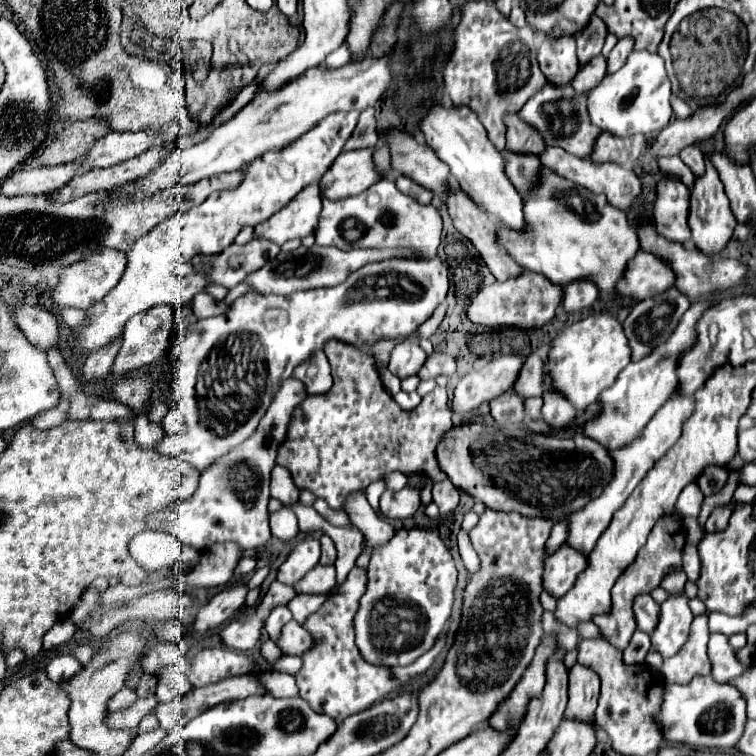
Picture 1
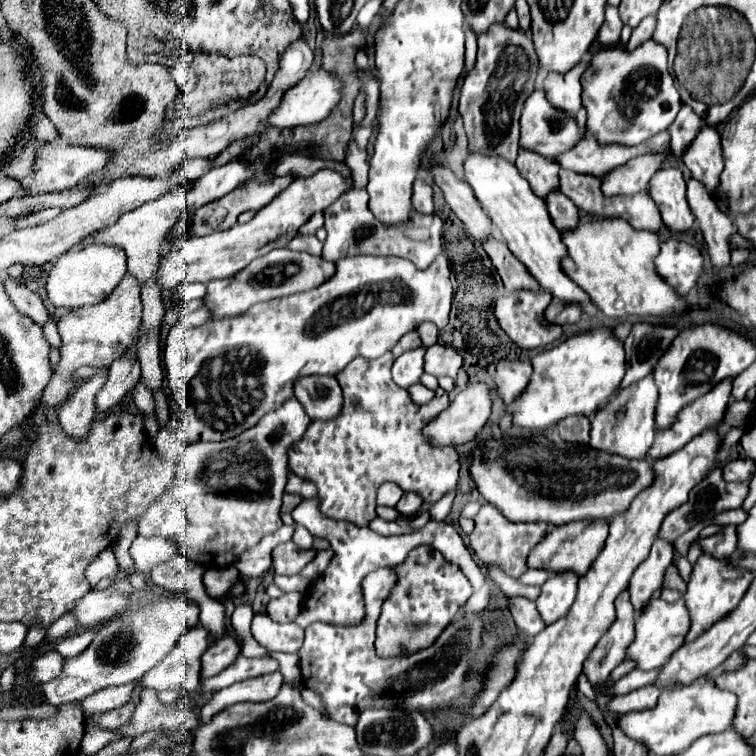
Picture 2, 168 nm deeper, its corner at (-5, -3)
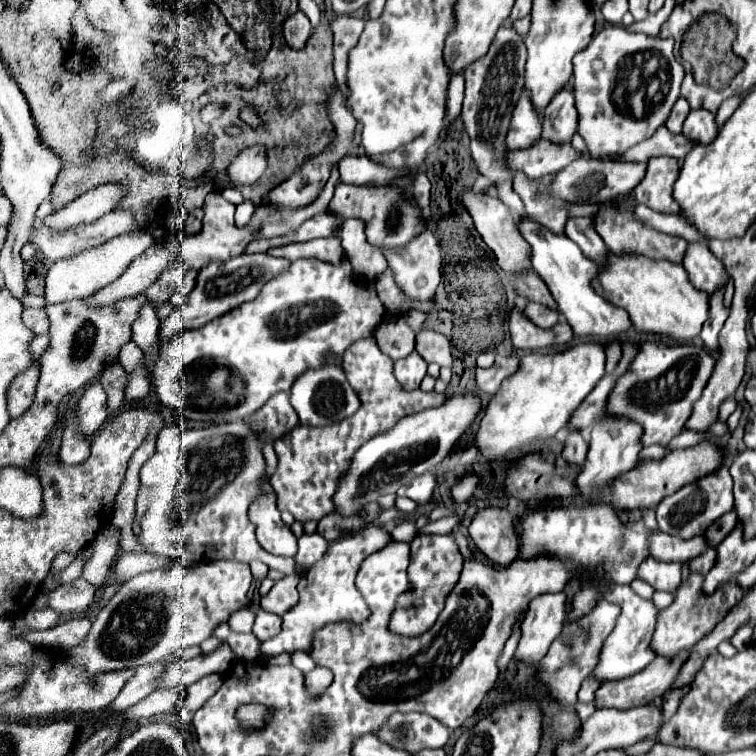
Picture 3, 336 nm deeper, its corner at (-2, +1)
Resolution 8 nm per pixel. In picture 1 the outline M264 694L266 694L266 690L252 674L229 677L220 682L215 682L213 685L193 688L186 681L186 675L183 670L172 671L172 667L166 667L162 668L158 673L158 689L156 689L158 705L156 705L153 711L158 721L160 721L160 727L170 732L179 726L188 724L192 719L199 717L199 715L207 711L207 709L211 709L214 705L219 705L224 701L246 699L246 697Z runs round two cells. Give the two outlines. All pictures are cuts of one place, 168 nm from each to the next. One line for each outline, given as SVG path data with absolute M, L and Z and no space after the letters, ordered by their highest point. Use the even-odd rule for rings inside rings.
M172 667L162 668L158 673L158 689L156 698L159 703L174 701L177 697L185 695L193 689L193 686L186 681L183 670L172 671Z
M252 674L239 675L236 677L229 677L223 679L220 682L215 682L213 685L208 685L201 688L193 688L190 692L185 693L174 699L174 701L169 701L166 703L159 703L156 705L154 715L160 721L160 727L163 730L170 732L179 726L188 724L188 722L199 717L207 709L211 709L214 705L219 705L224 701L246 699L250 696L258 696L266 694L264 687L255 679Z

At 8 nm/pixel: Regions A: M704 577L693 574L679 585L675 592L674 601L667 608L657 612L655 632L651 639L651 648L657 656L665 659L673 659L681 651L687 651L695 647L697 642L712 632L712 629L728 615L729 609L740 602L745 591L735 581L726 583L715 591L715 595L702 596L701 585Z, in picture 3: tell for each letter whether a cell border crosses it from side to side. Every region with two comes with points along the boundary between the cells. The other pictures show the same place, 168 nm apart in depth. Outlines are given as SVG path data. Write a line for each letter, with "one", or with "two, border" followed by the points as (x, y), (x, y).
A: one

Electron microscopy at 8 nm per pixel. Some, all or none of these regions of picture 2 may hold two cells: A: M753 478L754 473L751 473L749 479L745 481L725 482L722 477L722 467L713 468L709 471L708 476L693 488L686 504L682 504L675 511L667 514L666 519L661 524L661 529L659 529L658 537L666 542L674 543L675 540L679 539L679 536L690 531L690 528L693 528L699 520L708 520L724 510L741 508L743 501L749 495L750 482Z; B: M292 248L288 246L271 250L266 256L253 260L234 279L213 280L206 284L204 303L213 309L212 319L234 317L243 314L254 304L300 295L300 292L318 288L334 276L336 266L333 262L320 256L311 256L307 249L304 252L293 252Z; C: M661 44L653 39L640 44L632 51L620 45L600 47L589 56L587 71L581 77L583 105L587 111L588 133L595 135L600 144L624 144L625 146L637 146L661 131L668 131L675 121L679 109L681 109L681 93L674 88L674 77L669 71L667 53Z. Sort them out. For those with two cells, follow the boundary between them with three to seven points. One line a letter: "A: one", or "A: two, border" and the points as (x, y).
A: one
B: one
C: one

